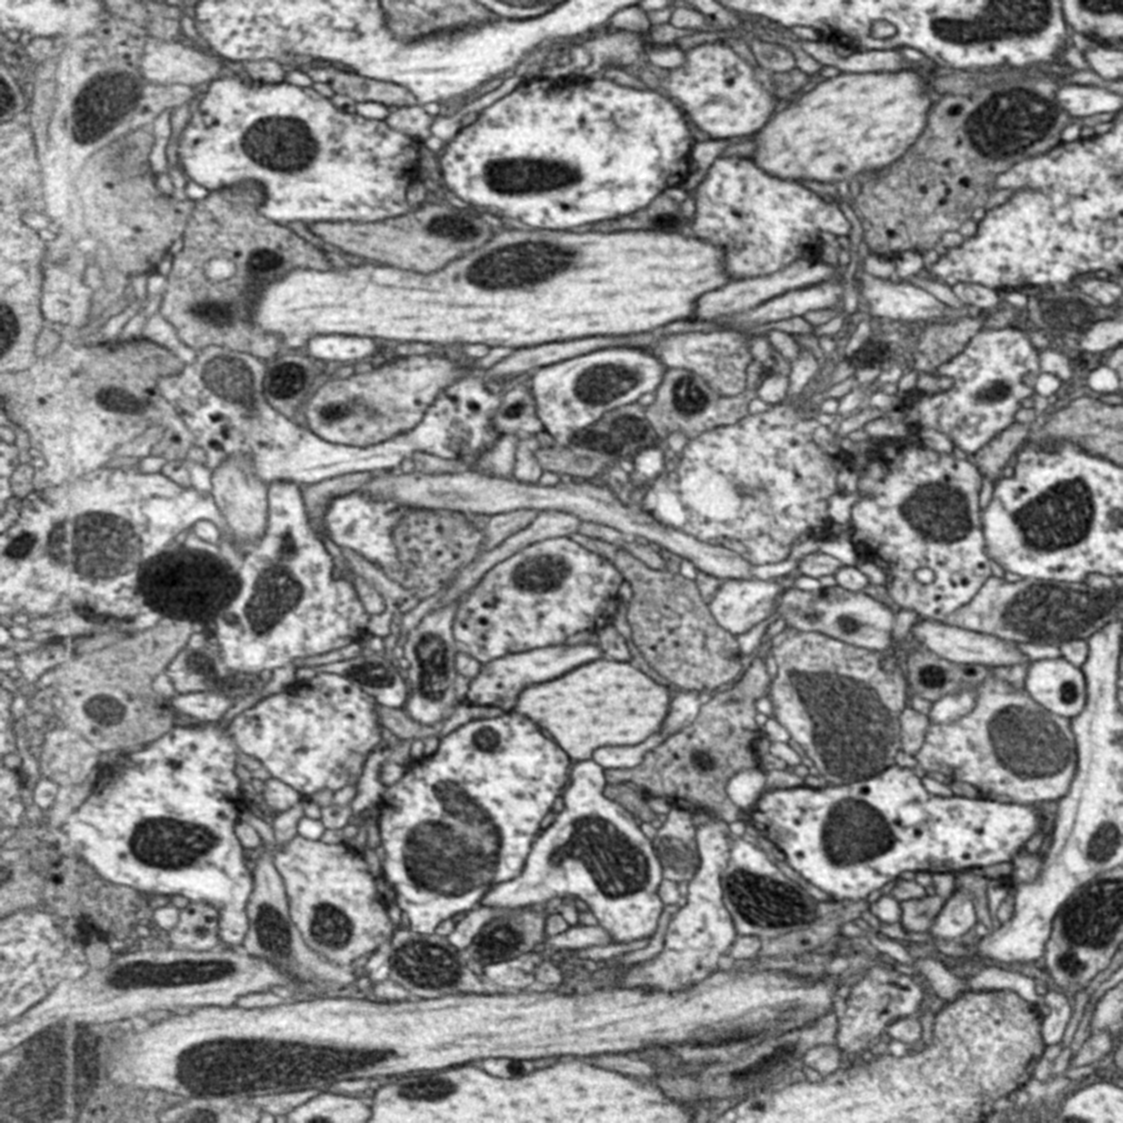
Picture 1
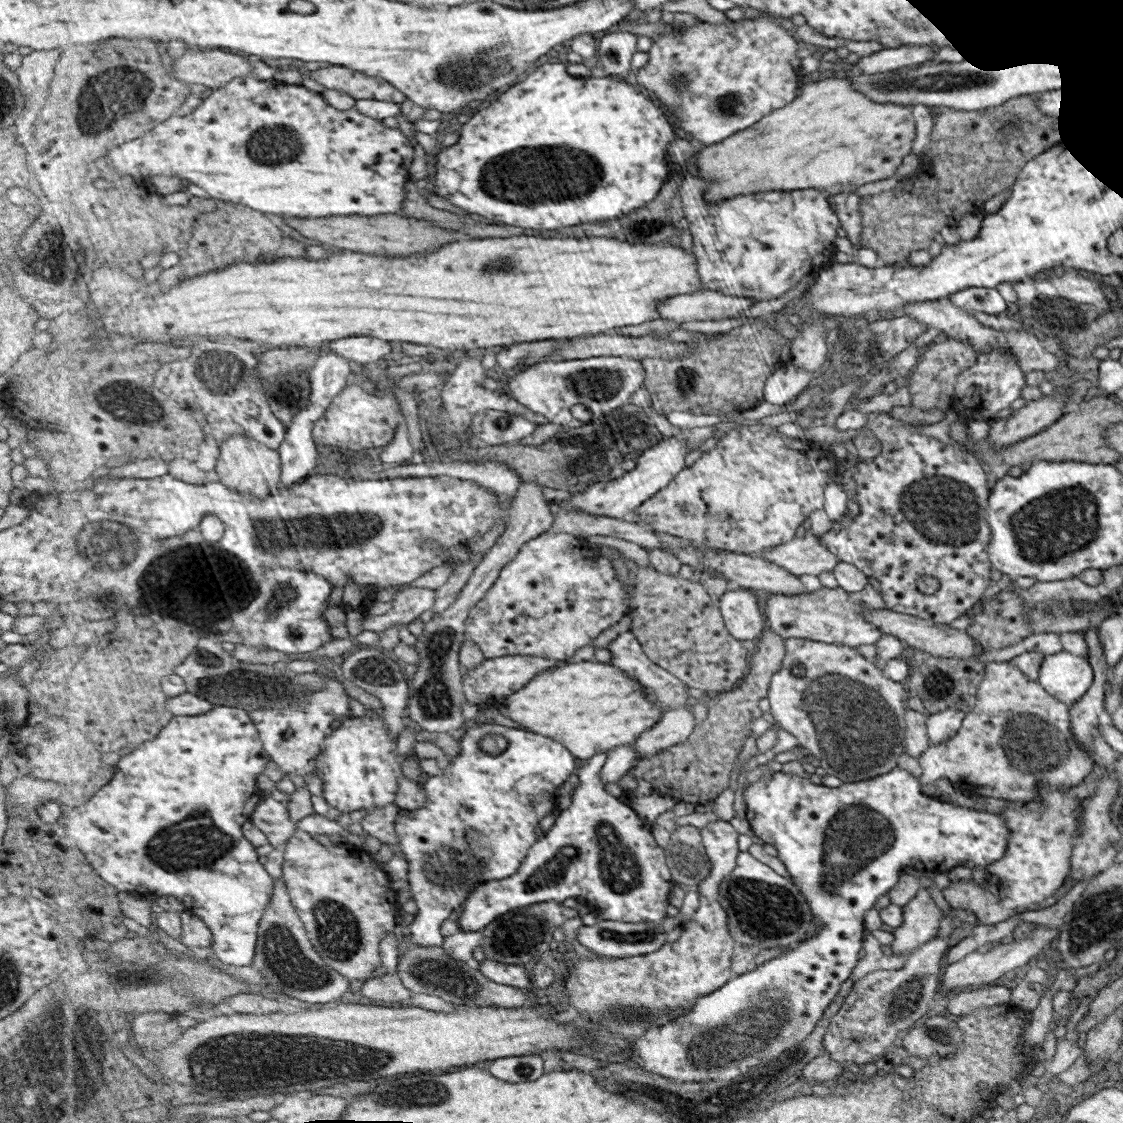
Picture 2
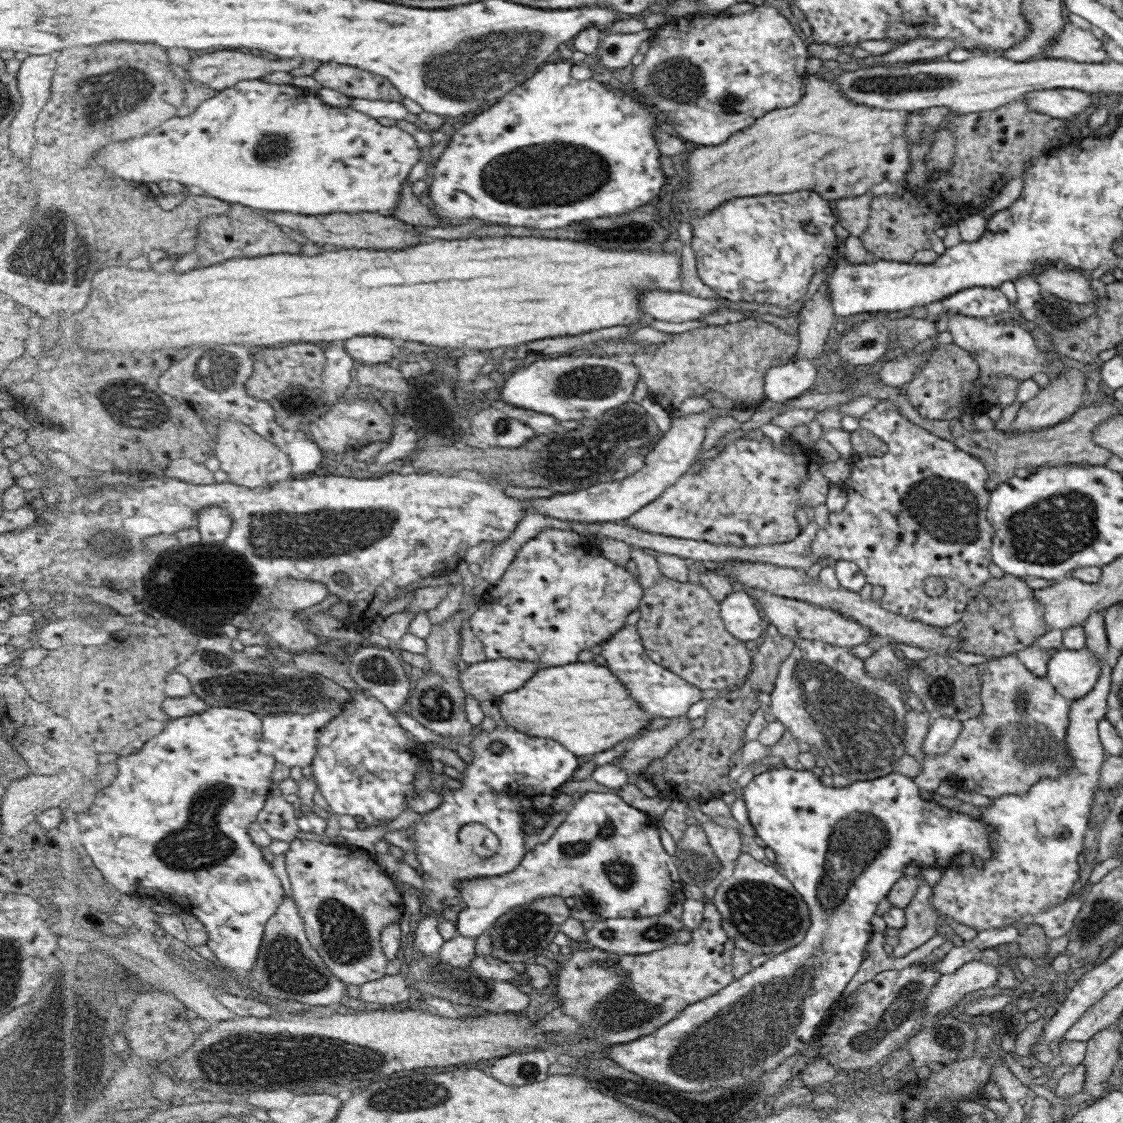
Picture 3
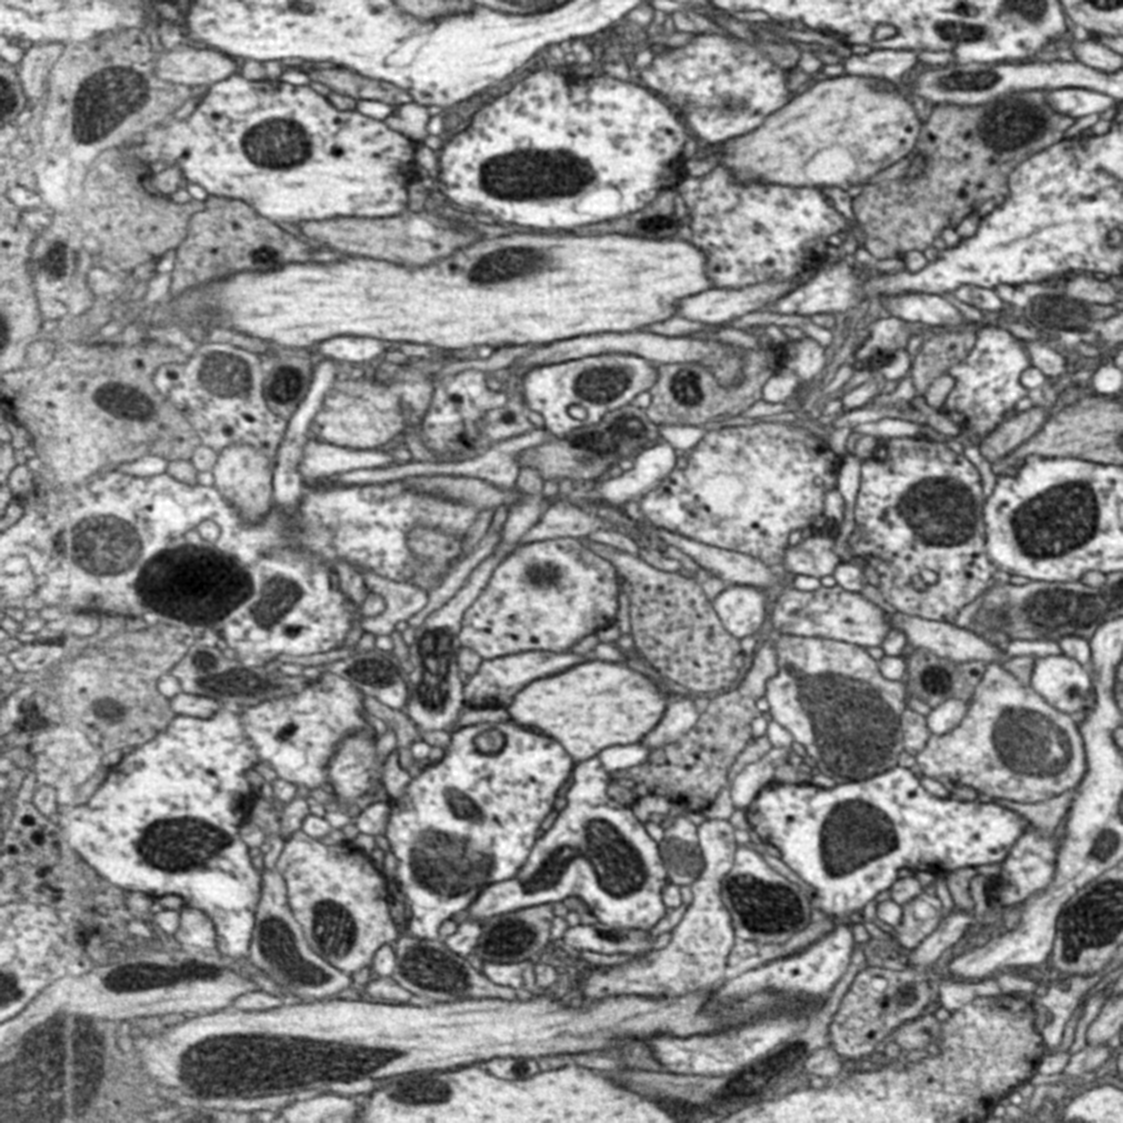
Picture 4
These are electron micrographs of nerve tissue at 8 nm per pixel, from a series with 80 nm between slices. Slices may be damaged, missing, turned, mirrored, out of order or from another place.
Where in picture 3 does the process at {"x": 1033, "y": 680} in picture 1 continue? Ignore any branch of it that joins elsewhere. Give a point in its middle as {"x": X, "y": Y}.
{"x": 1074, "y": 673}

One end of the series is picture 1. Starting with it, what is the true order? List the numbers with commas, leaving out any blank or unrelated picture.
1, 4, 2, 3

